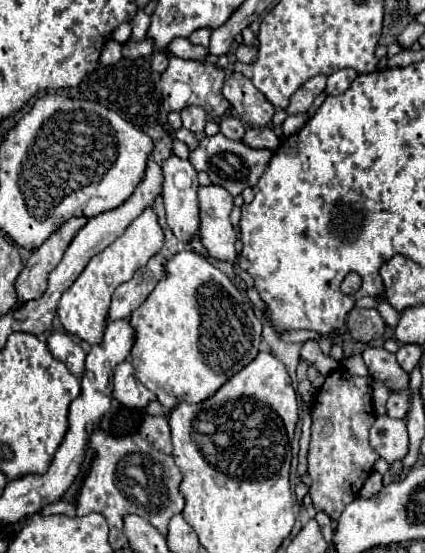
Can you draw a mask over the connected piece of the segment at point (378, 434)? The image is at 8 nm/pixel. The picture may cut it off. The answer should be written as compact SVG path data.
M379 415L371 427L371 447L387 461L401 461L407 453L409 437L403 419L391 419L387 415Z

